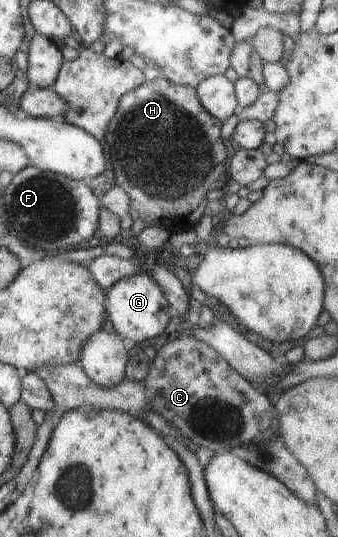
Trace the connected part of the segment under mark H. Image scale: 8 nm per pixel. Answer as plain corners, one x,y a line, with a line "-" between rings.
154,79
152,81
146,81
144,84
141,84
138,88
127,92
121,96
119,100
119,106
113,120
109,122
107,126
107,136
105,136
105,152
111,160
111,166
113,166
113,174
115,174
115,184
117,187
120,187
126,194
131,198
131,210
129,214
133,221
137,218
143,218
143,220
149,220
152,226
159,226
169,230
170,234
174,233
183,233
184,231
190,231
195,228
195,226
200,222
200,219
205,215
205,208
207,203
207,192
209,190
216,189
226,189
230,183
230,179
227,176
226,161
227,158
227,146
225,146
224,138
221,137
221,128
223,123
215,116
212,116
207,112
205,108
199,102
199,98
196,94
196,89
189,86
181,86
174,83
171,83
166,79

